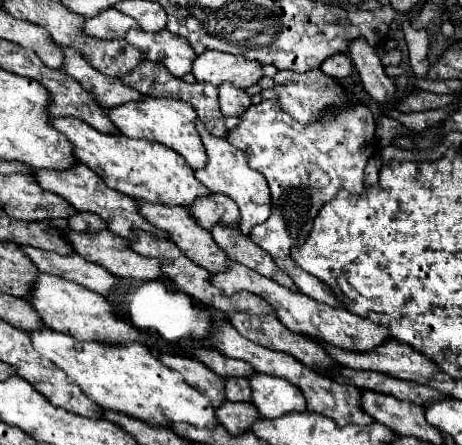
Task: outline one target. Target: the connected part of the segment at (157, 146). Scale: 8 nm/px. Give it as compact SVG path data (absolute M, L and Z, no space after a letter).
M49 117L49 123L69 139L75 159L93 169L111 189L117 189L129 197L183 207L189 207L201 195L209 195L209 189L205 189L205 185L193 177L193 171L185 159L161 143L131 139L121 133L101 133L75 117Z

